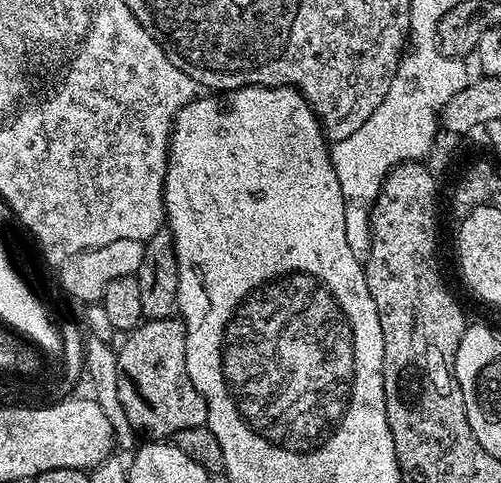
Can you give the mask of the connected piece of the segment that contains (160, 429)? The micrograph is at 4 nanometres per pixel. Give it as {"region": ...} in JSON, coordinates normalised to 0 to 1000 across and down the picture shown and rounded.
{"region":[[[345,656],[281,667],[250,702],[255,704],[232,727],[236,824],[259,880],[273,894],[289,892],[295,905],[349,905],[363,888],[409,882],[415,874],[415,841],[403,814],[387,805],[387,789],[379,789],[379,772],[371,768],[371,681],[365,660]]]}

